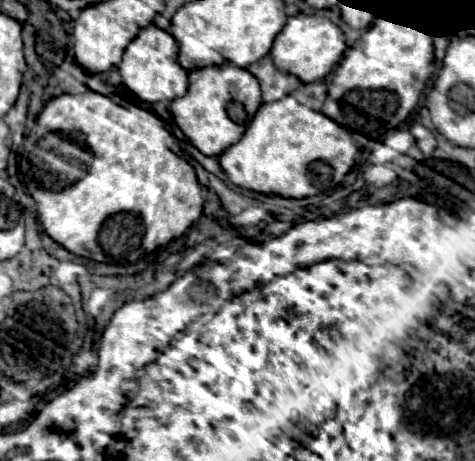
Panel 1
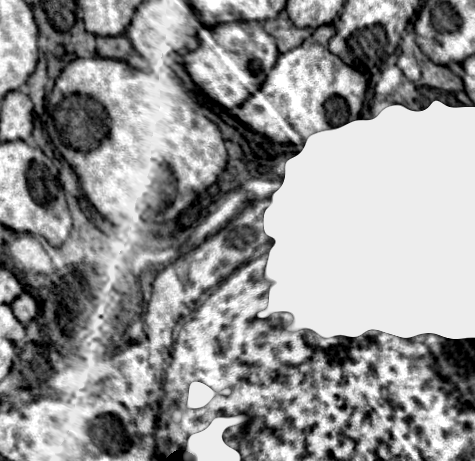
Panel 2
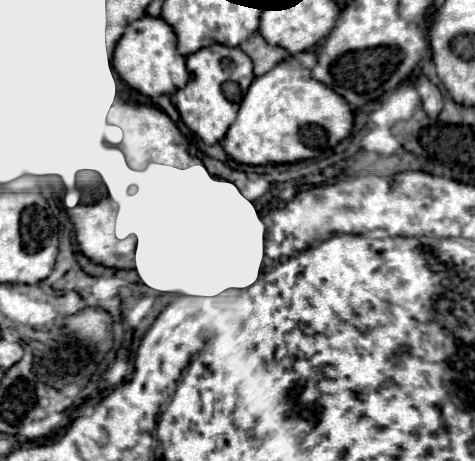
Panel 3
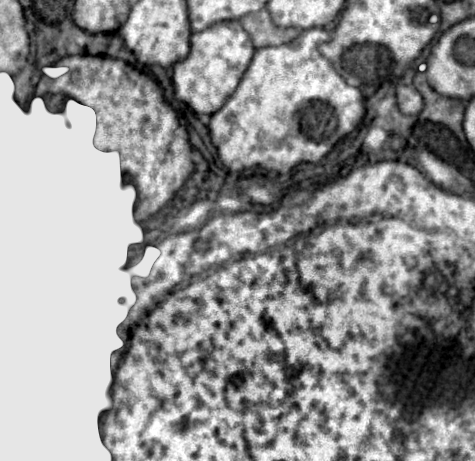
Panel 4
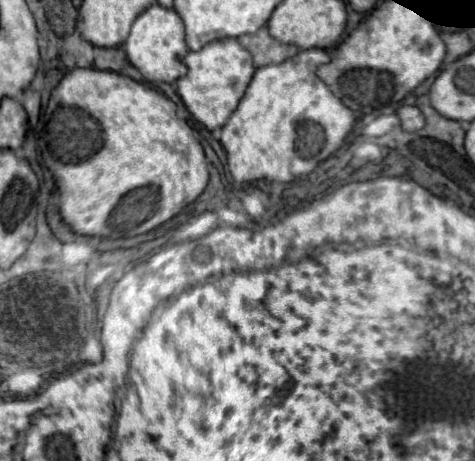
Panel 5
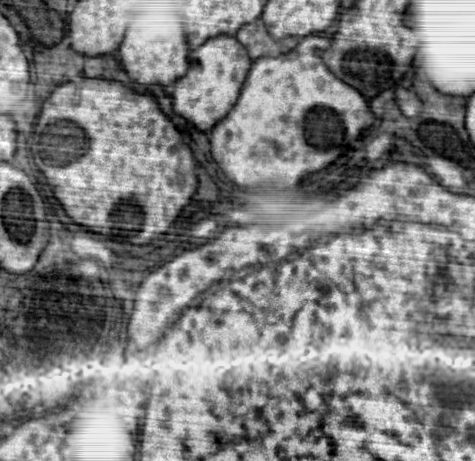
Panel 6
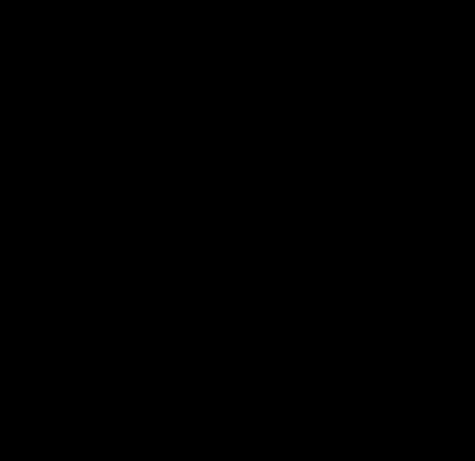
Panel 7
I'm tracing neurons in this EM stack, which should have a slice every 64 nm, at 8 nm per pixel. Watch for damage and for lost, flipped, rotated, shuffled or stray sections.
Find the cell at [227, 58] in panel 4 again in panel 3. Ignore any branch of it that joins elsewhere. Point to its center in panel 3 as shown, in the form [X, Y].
[203, 106]

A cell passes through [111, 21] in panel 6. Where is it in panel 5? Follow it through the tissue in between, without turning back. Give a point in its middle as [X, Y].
[108, 15]

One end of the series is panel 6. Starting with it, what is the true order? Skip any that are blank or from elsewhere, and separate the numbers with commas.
6, 4, 5, 2, 1, 3

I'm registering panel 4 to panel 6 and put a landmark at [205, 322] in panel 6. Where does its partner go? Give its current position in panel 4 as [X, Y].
[189, 307]

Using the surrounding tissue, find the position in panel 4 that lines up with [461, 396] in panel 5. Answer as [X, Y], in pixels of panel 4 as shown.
[457, 382]

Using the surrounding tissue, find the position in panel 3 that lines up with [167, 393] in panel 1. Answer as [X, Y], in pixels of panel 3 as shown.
[197, 402]

